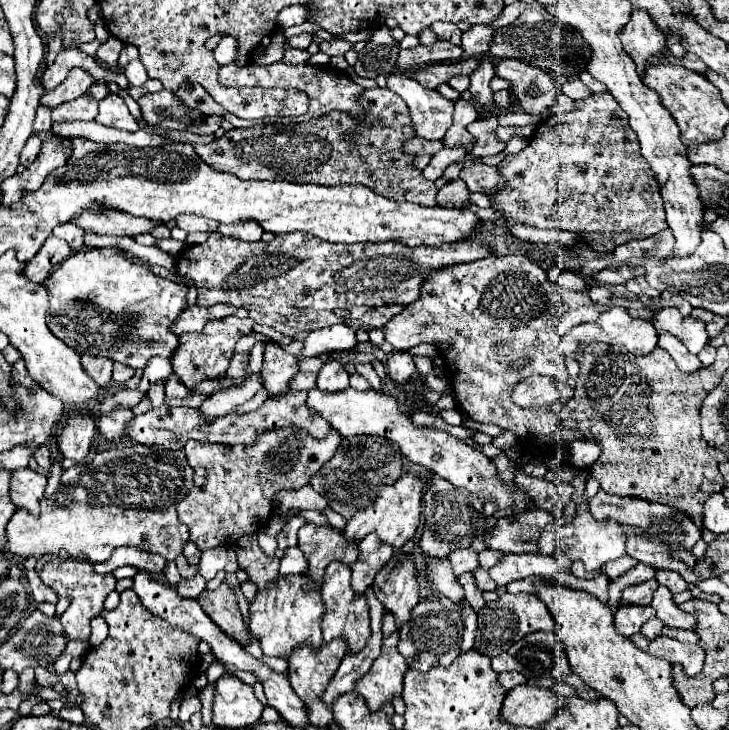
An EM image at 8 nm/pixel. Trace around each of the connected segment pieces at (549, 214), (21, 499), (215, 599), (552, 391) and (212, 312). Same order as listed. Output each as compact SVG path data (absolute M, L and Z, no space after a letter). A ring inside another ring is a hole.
M610 91L594 93L584 101L576 101L574 113L552 115L540 123L528 141L528 147L498 163L498 171L508 179L508 185L502 193L492 195L498 203L496 209L526 225L586 233L590 241L598 239L598 245L608 241L616 241L618 245L646 239L668 227L658 183L650 173L650 165L646 165L646 159L640 155L638 139L626 121L626 113L622 113L622 107L614 101Z
M28 467L14 469L10 477L10 501L16 507L24 507L32 513L38 513L38 501L44 497L44 487L46 475L36 473Z
M222 581L220 587L214 591L204 589L202 595L198 597L198 603L210 615L210 619L222 631L226 631L232 639L240 641L240 645L246 645L250 641L250 635L244 627L244 619L242 619L242 613L238 609L236 597L226 581Z
M532 375L522 381L518 381L512 387L512 401L520 407L540 407L540 405L552 405L558 399L570 399L572 387L568 383L556 383L552 377L540 377Z
M190 305L184 309L182 317L178 317L178 321L174 323L174 333L182 335L184 331L200 331L204 327L206 321L210 319L222 319L228 315L234 315L238 311L238 307L234 305L214 305L214 307L200 307L200 305Z

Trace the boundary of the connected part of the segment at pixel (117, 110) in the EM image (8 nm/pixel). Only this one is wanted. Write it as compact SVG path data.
M108 93L102 101L100 101L100 111L96 115L96 121L108 127L116 127L116 129L124 129L124 131L138 131L138 123L136 119L130 115L124 99L118 93Z

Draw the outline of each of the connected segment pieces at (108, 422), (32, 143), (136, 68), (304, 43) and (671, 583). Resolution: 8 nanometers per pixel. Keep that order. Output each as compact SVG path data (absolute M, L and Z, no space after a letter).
M116 407L114 411L102 415L100 421L98 421L102 437L108 439L108 441L124 437L126 425L128 425L128 421L132 421L132 417L134 417L134 413L132 413L130 407Z
M32 135L32 137L26 141L26 145L24 145L22 153L20 153L20 165L23 165L24 167L31 165L32 161L38 157L40 149L42 149L42 141L40 141L38 137Z
M138 59L132 61L132 63L128 63L128 67L124 69L124 75L128 77L130 87L140 87L140 85L144 85L148 81L146 69L144 69L144 65Z
M302 33L302 35L296 35L296 37L288 39L284 43L284 51L288 51L288 49L308 49L310 43L312 43L312 35L310 33Z
M660 569L656 571L656 579L660 585L668 587L672 593L680 593L680 591L686 591L688 589L688 583L682 579L680 573L676 571L666 571L666 569Z

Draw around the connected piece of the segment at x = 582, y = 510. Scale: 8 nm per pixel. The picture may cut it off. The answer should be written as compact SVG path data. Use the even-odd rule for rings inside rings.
M578 499L576 515L574 515L572 523L564 525L556 533L556 549L562 551L564 555L568 555L572 561L582 561L588 571L594 571L594 569L602 569L604 563L626 555L626 533L620 525L614 525L614 521L604 521L604 523L594 521L594 517L590 515L588 503Z

